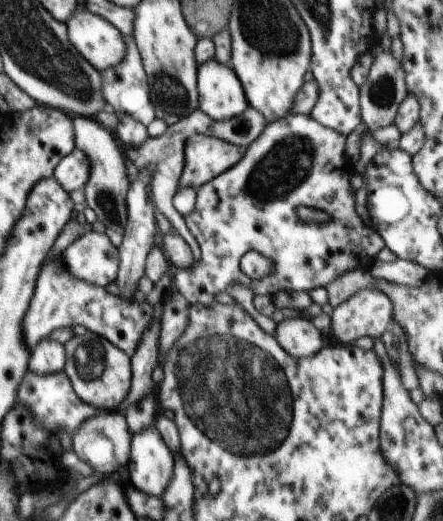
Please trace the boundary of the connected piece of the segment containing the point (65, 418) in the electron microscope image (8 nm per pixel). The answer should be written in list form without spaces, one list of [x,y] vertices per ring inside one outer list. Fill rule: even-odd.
[[[26,373],[24,383],[18,391],[18,403],[26,405],[31,416],[43,427],[48,428],[52,435],[59,435],[59,429],[64,429],[72,437],[77,427],[86,419],[94,417],[102,411],[97,411],[95,407],[84,403],[71,387],[69,377],[64,373],[47,375],[42,377],[35,373]]]

